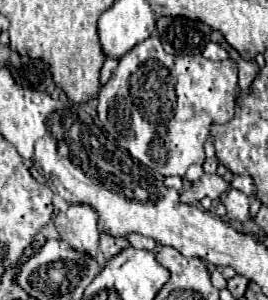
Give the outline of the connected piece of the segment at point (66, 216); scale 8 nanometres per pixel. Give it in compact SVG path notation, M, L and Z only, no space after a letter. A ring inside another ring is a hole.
M71 205L65 213L55 217L55 227L61 239L75 251L83 251L91 257L99 249L97 213L89 205Z

